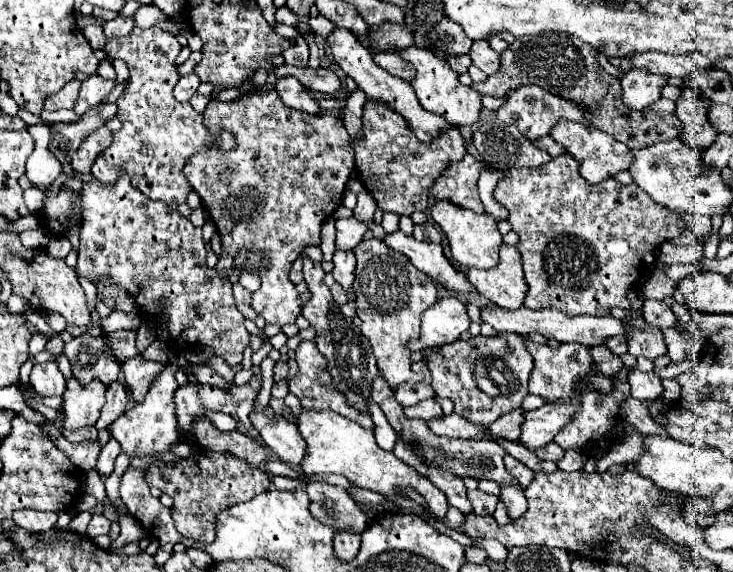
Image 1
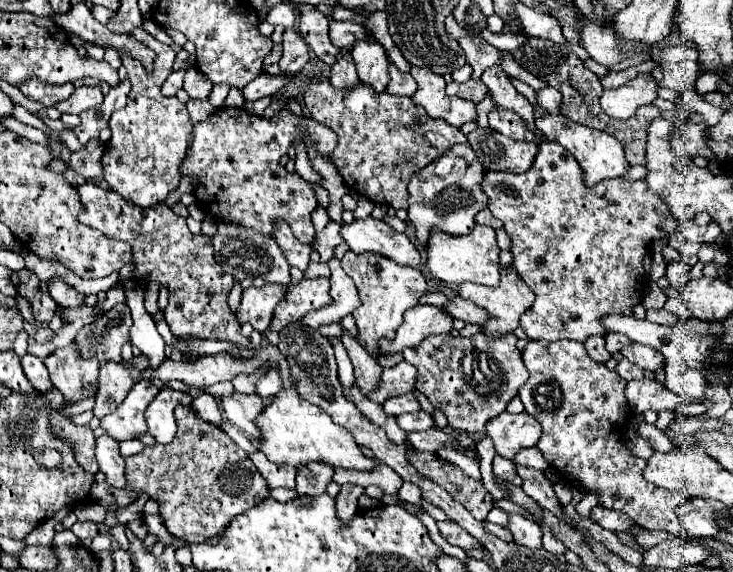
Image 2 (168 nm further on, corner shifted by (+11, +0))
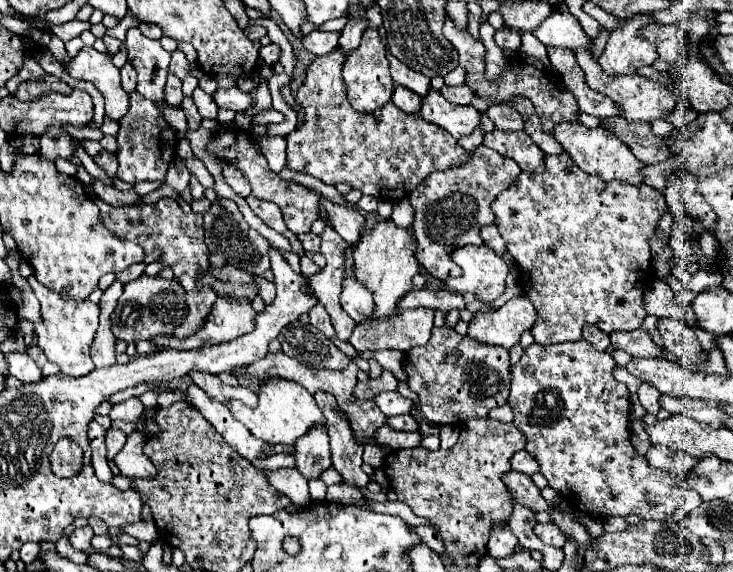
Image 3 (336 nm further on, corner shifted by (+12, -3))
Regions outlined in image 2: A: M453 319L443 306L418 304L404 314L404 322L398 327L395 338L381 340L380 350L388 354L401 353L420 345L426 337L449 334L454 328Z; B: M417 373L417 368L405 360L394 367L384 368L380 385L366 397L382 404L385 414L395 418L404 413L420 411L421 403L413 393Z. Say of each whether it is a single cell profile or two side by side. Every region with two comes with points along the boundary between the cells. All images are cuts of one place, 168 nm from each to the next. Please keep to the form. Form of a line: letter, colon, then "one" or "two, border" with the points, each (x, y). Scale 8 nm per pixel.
A: one
B: two, border (412, 392), (390, 396), (381, 403)

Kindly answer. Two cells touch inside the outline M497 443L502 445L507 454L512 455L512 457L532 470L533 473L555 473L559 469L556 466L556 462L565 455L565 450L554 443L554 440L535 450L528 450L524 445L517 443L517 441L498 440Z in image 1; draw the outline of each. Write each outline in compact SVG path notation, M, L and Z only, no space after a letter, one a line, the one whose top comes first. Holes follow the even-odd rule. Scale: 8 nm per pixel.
M498 440L498 444L502 445L502 448L507 451L507 454L512 455L516 460L520 461L533 473L555 473L559 467L556 466L556 462L541 460L537 457L533 450L528 450L524 445L517 443L517 441L504 441Z
M552 440L550 443L547 443L547 445L543 445L542 447L539 447L539 449L533 450L533 453L536 453L537 457L541 460L558 462L564 457L565 450Z

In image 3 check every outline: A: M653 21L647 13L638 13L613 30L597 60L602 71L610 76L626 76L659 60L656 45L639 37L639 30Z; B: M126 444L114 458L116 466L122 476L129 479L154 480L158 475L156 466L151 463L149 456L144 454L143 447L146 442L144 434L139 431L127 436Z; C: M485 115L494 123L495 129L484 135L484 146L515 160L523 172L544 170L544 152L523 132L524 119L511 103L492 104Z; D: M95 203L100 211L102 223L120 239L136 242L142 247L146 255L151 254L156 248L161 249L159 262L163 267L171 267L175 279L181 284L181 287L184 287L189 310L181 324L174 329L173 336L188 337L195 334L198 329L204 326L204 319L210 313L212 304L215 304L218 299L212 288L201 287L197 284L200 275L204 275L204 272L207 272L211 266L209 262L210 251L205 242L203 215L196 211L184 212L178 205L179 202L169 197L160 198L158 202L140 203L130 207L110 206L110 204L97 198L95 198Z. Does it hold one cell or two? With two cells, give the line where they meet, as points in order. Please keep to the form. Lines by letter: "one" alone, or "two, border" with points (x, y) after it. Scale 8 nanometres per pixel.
A: one
B: one
C: two, border (495, 129), (509, 129), (522, 131)
D: one

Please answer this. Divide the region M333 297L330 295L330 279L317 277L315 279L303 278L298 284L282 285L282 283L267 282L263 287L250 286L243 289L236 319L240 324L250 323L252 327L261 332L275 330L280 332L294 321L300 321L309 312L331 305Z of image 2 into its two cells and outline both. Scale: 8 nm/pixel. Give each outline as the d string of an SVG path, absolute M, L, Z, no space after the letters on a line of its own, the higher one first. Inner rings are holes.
M327 277L303 278L298 284L290 283L287 286L287 298L275 309L269 331L280 332L290 323L300 321L309 312L325 308L332 302L330 279Z
M267 282L263 287L250 286L243 289L236 319L240 324L250 323L252 327L266 332L271 326L276 307L287 298L287 286Z

